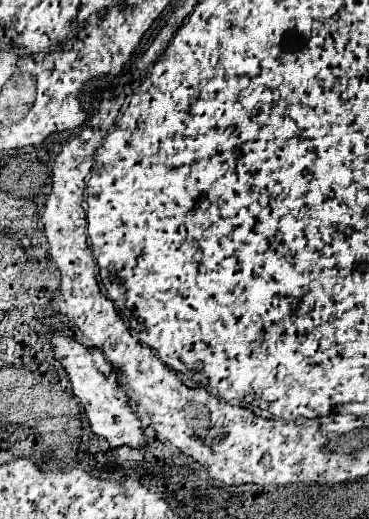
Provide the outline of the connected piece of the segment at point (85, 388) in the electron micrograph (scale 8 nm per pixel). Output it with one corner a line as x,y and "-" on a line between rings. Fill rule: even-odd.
62,332
50,334
50,346
54,350
54,358
66,370
66,374
72,382
74,394
80,398
80,404
86,410
92,432
106,438
112,448
122,446
122,444
128,444
132,448
142,448
146,444
146,440
144,440
144,434
140,428
140,418
128,406
128,396
118,386
118,382
112,374
112,368
106,362
106,358
102,356
102,352
98,348
84,346
84,344
76,342
74,338
62,334

